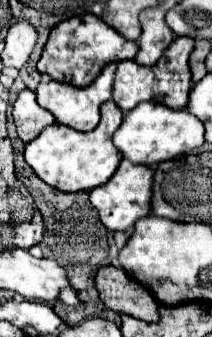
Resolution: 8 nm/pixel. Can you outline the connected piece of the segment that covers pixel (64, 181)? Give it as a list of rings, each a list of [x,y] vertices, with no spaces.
[[[107,101],[101,105],[99,125],[89,133],[73,131],[71,127],[53,123],[51,127],[45,127],[31,143],[27,143],[25,161],[39,175],[41,181],[59,191],[91,191],[107,183],[123,159],[121,151],[111,141],[121,121],[123,111],[113,101]]]

